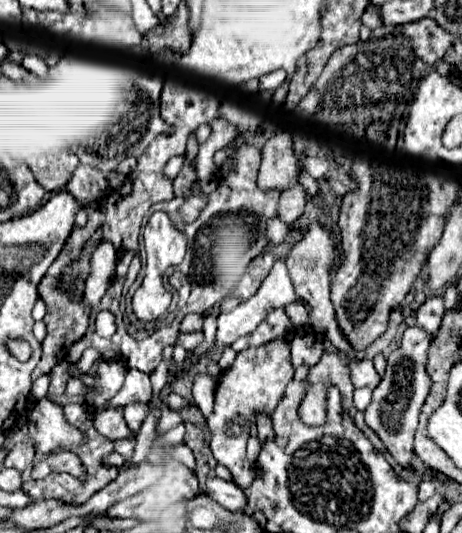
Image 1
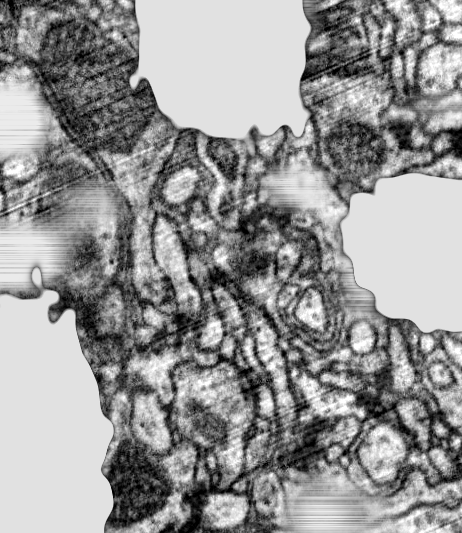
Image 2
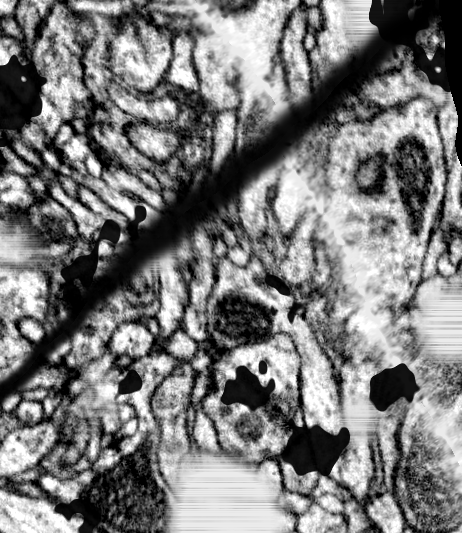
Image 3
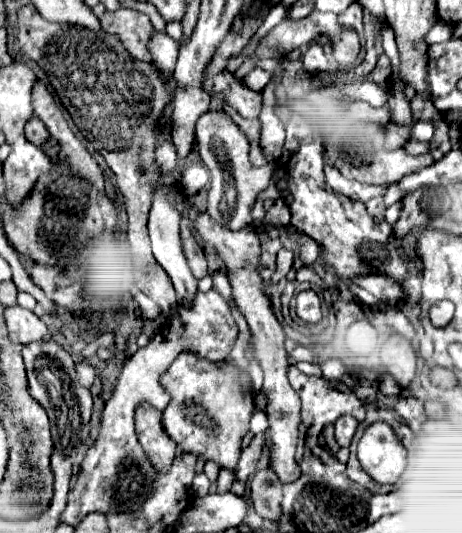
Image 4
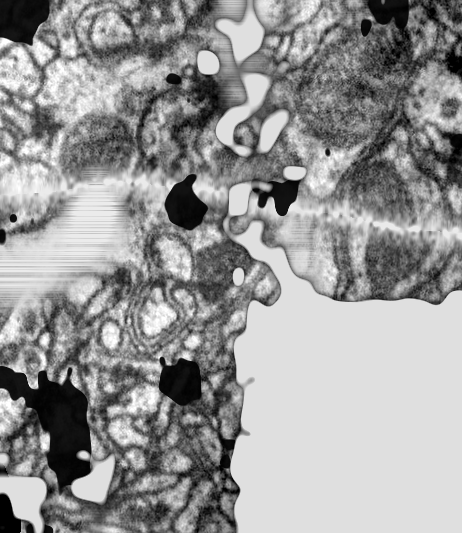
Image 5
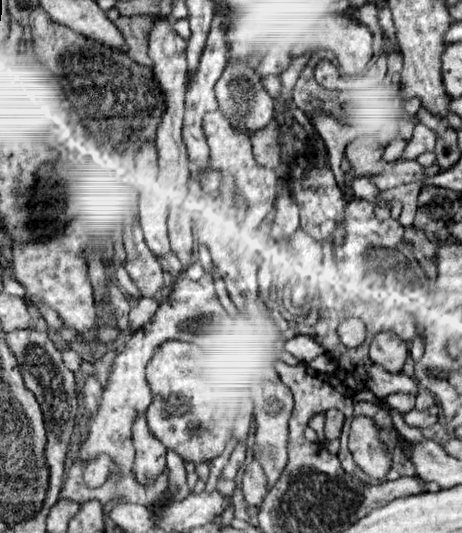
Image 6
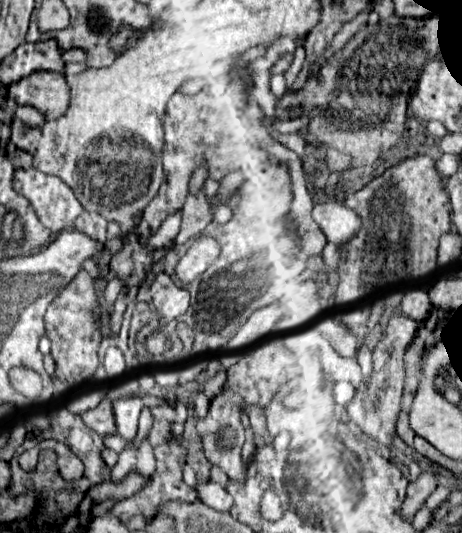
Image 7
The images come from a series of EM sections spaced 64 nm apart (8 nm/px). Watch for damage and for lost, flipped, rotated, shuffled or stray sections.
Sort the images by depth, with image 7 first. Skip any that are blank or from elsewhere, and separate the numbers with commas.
7, 1, 5, 2, 4, 6, 3

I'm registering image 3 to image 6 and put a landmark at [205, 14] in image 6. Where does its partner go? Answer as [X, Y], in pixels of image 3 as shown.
[287, 30]

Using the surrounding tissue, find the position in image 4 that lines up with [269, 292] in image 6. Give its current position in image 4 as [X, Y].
[278, 299]

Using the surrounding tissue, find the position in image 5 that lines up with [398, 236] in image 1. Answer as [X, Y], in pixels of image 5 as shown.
[401, 261]

